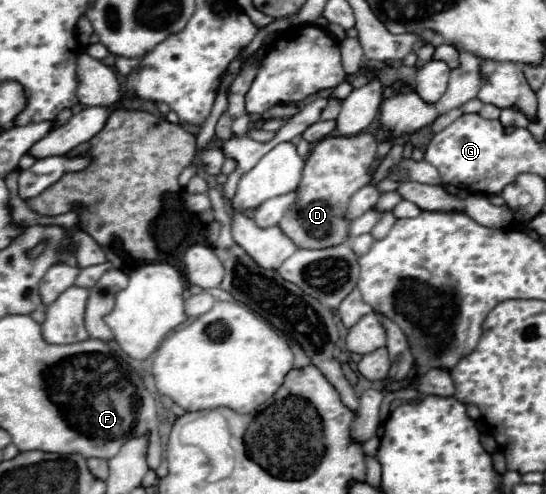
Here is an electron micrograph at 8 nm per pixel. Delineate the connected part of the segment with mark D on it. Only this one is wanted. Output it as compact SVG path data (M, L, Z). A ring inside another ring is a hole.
M361 132L357 136L327 136L319 140L305 158L297 200L279 222L283 234L287 234L287 238L291 238L295 246L303 250L321 250L343 244L349 238L349 220L345 218L347 202L359 188L371 182L371 164L375 160L377 138L369 132Z

